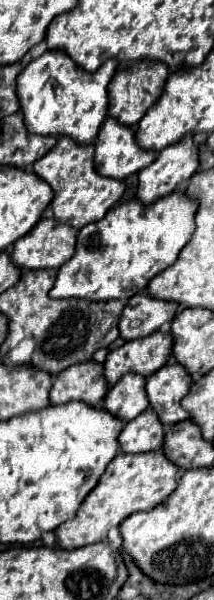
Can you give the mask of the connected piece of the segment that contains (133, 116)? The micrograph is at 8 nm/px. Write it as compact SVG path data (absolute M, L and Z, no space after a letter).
M137 60L137 64L129 64L129 68L121 68L117 70L113 82L109 84L109 116L117 118L121 124L127 126L135 126L141 116L149 110L149 106L153 106L153 102L157 102L157 98L161 96L161 88L165 84L169 76L169 68L165 68L165 64L155 62L149 64L147 60Z

